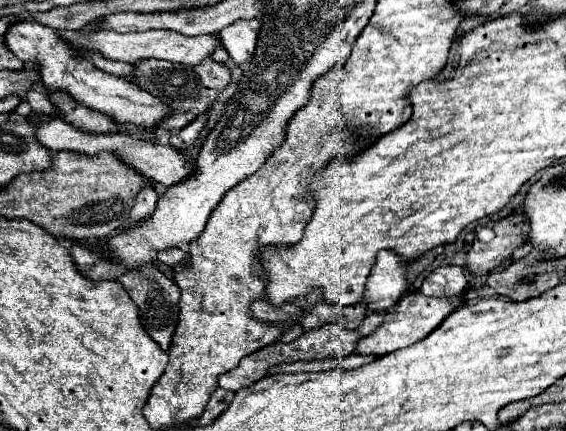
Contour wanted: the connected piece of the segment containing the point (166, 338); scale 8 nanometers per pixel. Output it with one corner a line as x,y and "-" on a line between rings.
151,265
151,273
125,273
123,277
117,279
117,283
123,283
125,289
129,289
131,299
139,307
139,319
147,335
159,343
161,349
169,349
173,331
177,327
177,313
179,313
179,287
167,279
155,265

